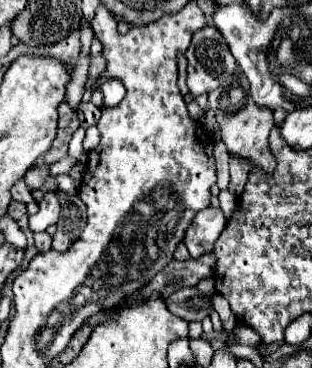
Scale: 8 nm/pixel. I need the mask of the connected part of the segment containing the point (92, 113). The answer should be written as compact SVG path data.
M81 102L77 108L77 118L79 118L81 126L85 126L85 128L95 124L99 120L99 116L101 116L101 108L91 102Z

